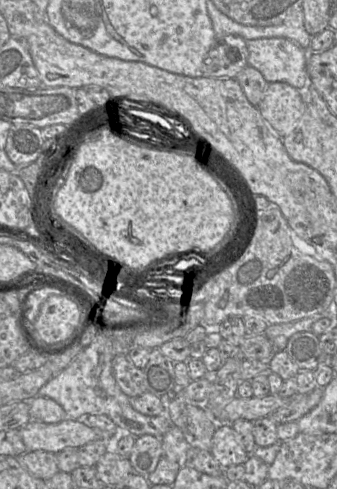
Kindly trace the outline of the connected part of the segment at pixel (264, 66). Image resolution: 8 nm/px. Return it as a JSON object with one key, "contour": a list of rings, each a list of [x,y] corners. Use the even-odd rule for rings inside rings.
{"contour":[[[286,38],[246,40],[248,65],[257,69],[268,83],[285,82],[300,90],[308,85],[309,53]]]}

